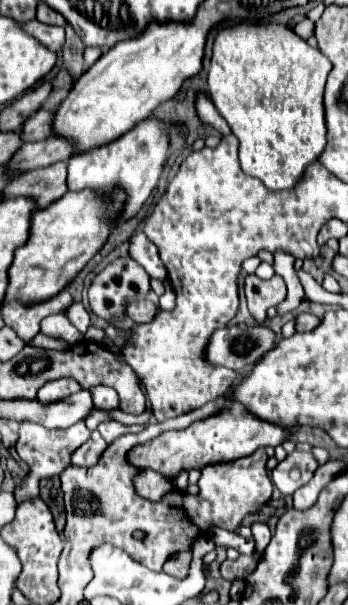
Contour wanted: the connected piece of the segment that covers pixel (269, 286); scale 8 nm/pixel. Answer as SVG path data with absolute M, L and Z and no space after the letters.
M251 274L245 280L245 296L251 316L257 324L263 324L267 320L267 310L285 300L287 288L277 274L271 280L259 280L255 274Z

